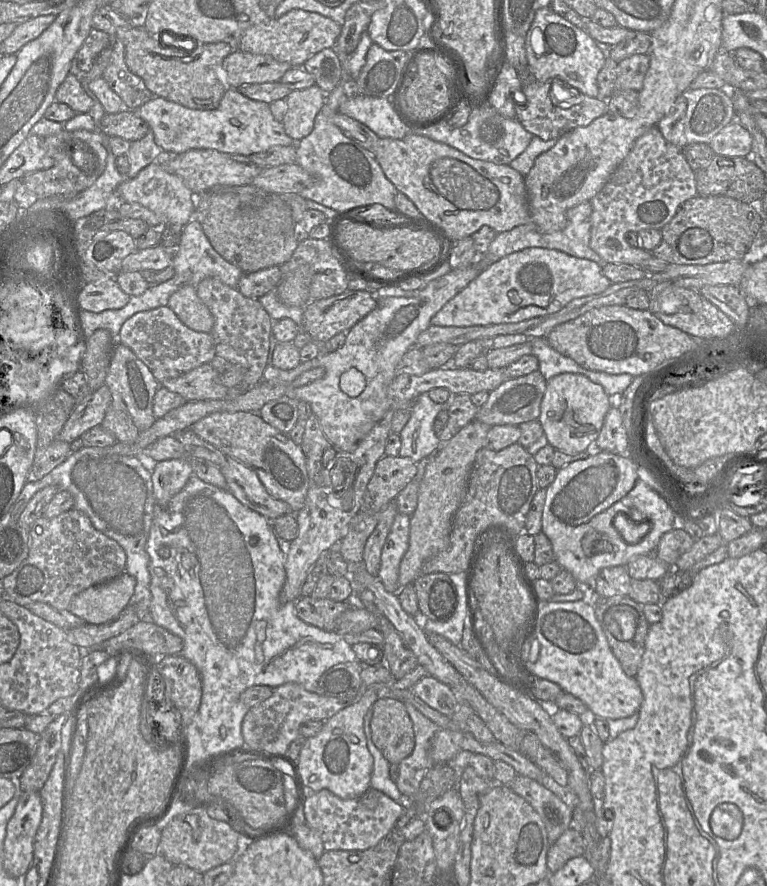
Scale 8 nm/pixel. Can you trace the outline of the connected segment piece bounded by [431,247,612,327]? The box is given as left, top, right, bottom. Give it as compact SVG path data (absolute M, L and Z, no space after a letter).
M530 247L513 252L484 269L431 319L431 325L469 327L517 323L561 310L576 298L598 294L612 283L594 261L556 249Z

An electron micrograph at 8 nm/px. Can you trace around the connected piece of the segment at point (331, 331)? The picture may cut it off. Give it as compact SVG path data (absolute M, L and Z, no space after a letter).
M346 290L304 307L303 329L312 341L324 344L336 334L349 331L378 306L377 297L367 291Z

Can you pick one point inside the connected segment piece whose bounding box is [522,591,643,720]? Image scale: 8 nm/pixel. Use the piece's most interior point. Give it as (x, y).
(568, 647)

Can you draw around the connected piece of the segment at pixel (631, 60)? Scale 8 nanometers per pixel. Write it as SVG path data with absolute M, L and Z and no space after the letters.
M635 54L620 61L617 65L615 91L635 90L639 92L643 87L649 64L648 54Z

